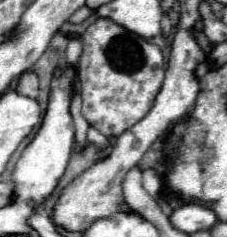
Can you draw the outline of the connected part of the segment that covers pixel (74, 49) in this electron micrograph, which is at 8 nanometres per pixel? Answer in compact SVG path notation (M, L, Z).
M72 37L68 41L68 49L66 49L66 61L68 65L76 65L78 59L80 59L80 53L82 53L82 43L78 37Z

